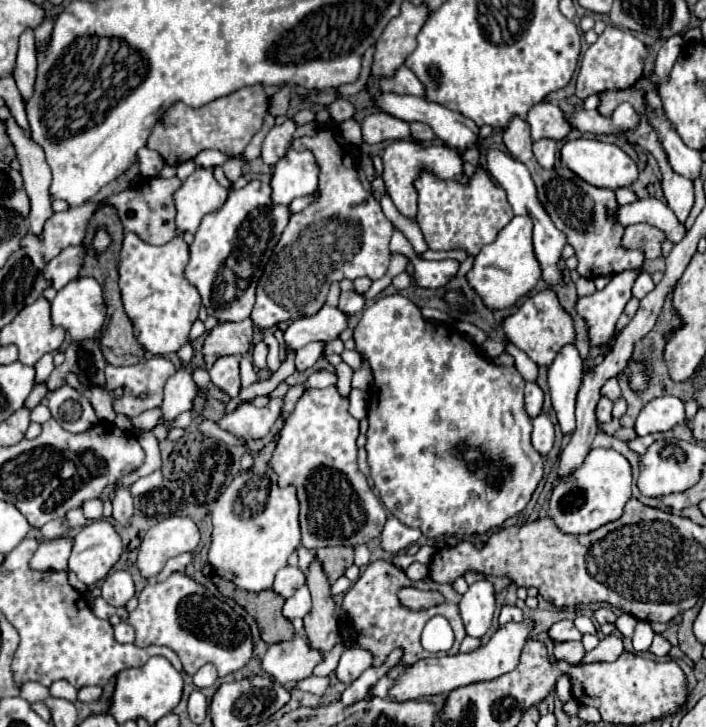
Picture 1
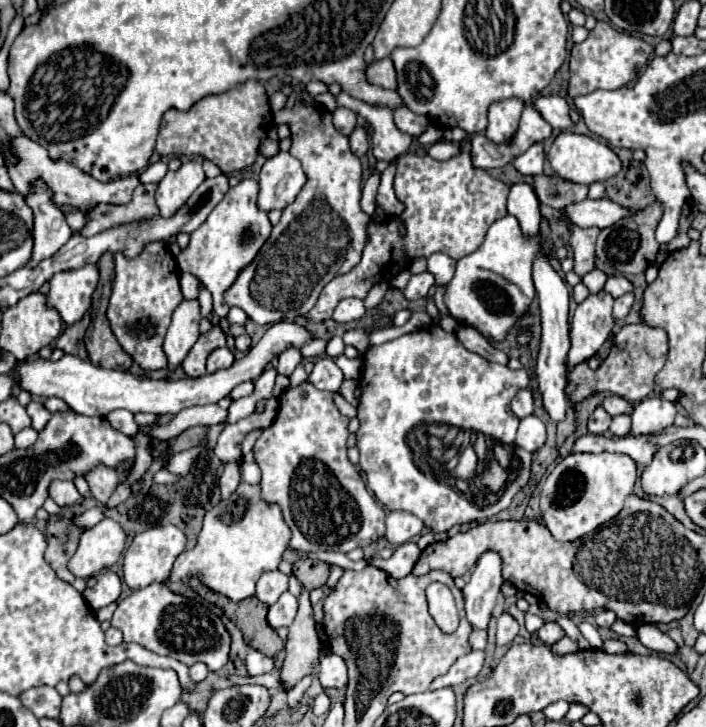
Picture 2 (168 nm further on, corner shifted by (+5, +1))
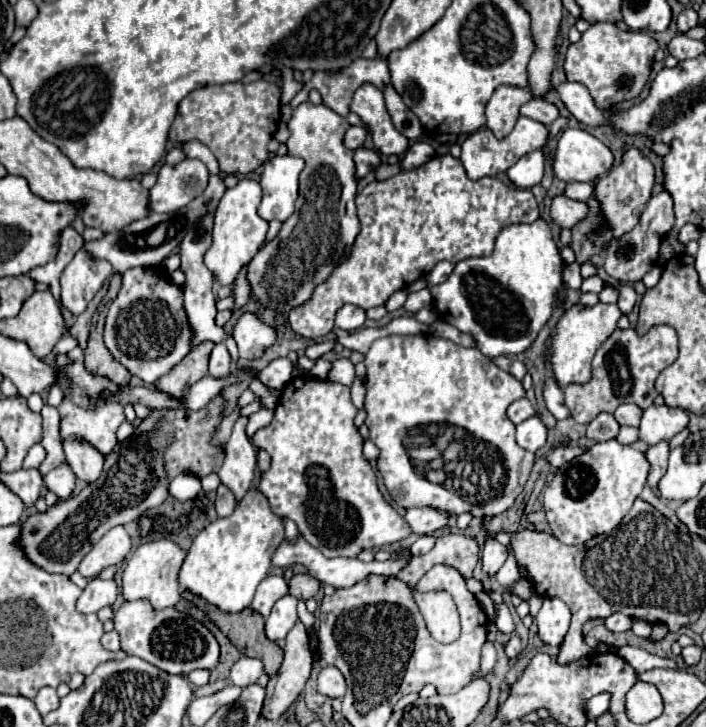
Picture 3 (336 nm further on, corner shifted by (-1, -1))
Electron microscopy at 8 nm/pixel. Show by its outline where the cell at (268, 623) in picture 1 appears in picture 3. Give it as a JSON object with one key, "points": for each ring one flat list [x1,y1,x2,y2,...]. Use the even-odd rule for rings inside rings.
{"points":[[184,592,184,598,186,600,190,600,190,602,194,602,200,610,204,610,208,616,210,616,210,620,236,644,236,648,242,652,242,654,248,654,248,656,254,656,254,658,260,658,262,662,264,662,264,668,266,668,266,674,270,674,270,676,274,676,276,672,278,672,278,668,282,666,282,656,284,656,284,650,276,644,276,642,272,642,272,640,268,640,266,638,266,634,264,634,264,618,262,618,262,614,258,614,258,612,254,612,252,608,244,608,242,612,238,612,238,614,230,614,230,612,222,612,220,608,216,608,216,606,212,606,210,602,206,602,202,596,198,596,198,594,192,594,192,592]]}

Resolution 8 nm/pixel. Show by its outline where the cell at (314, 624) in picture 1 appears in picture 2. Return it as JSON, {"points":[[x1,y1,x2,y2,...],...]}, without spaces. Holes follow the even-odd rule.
{"points":[[302,590,302,596,298,598,298,614,294,624,288,628,286,658,280,666,280,684,284,690,294,688,294,684,298,684,304,676,314,674,320,662,320,638,308,594,308,590]]}

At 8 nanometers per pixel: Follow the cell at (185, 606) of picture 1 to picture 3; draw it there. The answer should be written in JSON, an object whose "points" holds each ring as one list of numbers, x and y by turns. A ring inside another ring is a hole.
{"points":[[134,600,122,604,122,608,114,616,116,632,120,634,122,650,130,656,138,656,156,668,168,674,188,674,196,668,214,670,220,664,220,644,216,636,196,618,176,608,164,608,154,612,146,600]]}

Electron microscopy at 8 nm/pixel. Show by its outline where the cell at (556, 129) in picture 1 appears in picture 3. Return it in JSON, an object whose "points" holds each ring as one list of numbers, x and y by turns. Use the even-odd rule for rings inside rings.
{"points":[[520,116,516,122,516,128,502,140,498,140,488,128,480,128,478,132,470,134,462,144,462,164,468,172,468,178,478,180,484,176,496,176,500,172,506,172,510,166,514,166,524,154,534,152,538,148,544,148,548,142,548,128,544,124,538,124,536,120,530,120,526,116]]}

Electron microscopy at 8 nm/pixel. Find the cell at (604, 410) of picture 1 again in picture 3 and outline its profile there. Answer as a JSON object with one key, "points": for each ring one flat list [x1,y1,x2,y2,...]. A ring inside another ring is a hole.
{"points":[[602,414,602,416,596,416,590,424,588,424,588,430,586,430,586,436,590,440,596,440,596,442,604,442,604,440,612,440,616,438,618,434,618,428,620,424,616,422,616,418,612,414]]}

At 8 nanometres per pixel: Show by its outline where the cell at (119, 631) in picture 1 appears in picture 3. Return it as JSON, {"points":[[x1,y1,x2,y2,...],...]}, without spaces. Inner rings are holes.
{"points":[[116,630,106,632,106,634,102,636,102,646,104,646,106,650,120,650,120,636,118,636,118,632,116,632]]}

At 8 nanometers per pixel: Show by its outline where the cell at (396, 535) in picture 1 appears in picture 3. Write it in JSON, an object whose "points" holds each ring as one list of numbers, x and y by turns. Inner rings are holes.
{"points":[[410,508,410,510,406,510,404,520,408,522,412,534,424,536,424,534,432,534,432,532,444,528,448,522,448,516,434,508]]}

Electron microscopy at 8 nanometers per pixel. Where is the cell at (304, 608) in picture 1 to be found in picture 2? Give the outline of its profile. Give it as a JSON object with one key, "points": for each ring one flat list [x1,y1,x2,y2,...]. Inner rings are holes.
{"points":[[284,592,276,604,272,604,268,608,268,624,278,630,280,626,290,626,294,622,294,616,296,616,296,610,298,610,298,600,290,594,290,592]]}

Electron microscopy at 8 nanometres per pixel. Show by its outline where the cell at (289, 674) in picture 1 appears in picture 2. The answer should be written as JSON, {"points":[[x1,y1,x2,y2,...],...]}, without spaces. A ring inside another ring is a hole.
{"points":[[250,650,244,664,246,664,246,672,252,676,254,674,266,674,266,672,272,672,274,658,268,658,268,656,260,654,258,650]]}

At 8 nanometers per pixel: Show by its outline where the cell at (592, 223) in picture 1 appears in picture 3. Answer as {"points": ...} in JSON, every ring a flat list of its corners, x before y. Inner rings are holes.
{"points":[[500,86,494,90,490,102,486,104,486,126,494,132,494,136,502,138,508,136,520,116,518,108,530,102,534,96,530,90,514,88,514,86]]}

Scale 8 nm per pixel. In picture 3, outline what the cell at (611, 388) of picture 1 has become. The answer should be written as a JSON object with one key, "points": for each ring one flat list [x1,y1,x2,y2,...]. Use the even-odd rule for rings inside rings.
{"points":[[620,404,614,412,614,418,622,426,638,426,640,416,642,416,642,410,636,404]]}

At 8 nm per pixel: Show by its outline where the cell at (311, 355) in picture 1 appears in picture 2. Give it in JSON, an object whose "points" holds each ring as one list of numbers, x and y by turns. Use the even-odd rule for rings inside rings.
{"points":[[288,348,278,356,278,364,276,364,276,372,282,376,290,376,294,372,294,368,302,362,302,354,296,348]]}

